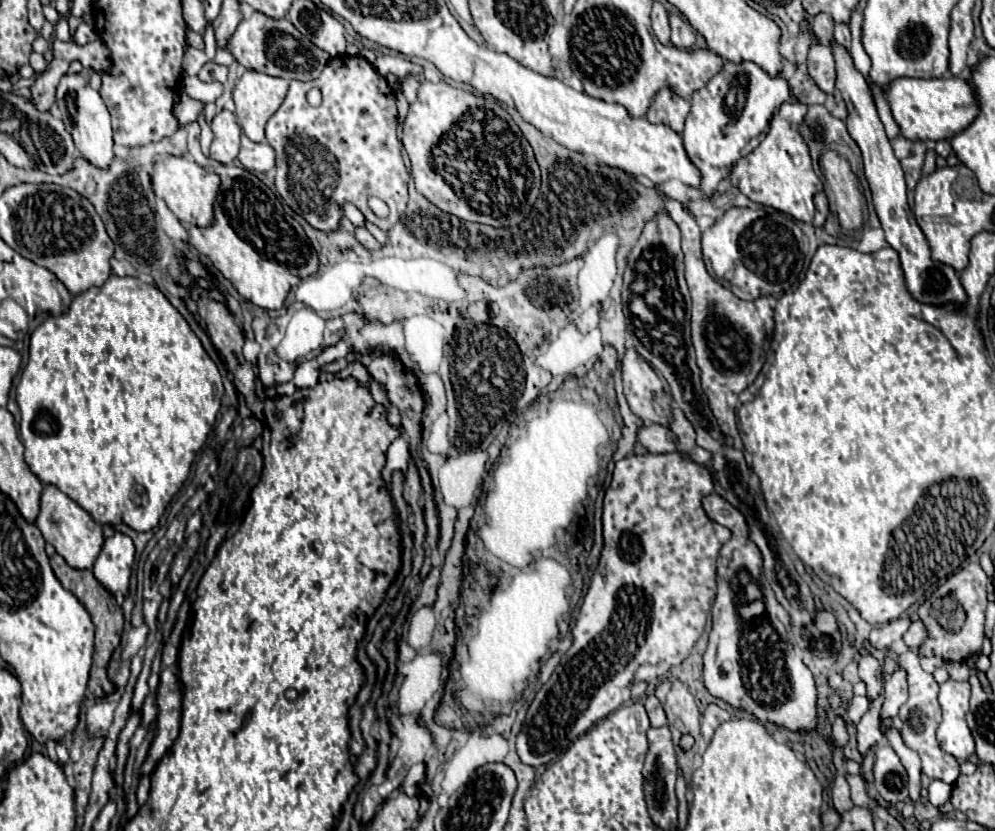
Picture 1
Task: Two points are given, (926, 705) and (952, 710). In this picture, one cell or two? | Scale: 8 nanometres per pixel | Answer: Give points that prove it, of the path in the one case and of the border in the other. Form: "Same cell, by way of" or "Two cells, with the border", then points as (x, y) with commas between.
Two cells, with the border (940, 684), (938, 702), (942, 709), (942, 721), (936, 730), (936, 738), (941, 749), (955, 757), (960, 763)

